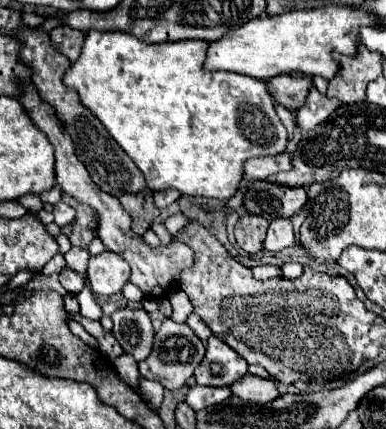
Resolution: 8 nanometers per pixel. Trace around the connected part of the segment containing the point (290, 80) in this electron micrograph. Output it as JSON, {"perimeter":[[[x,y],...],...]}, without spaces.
{"perimeter":[[[280,75],[274,79],[268,79],[268,89],[272,97],[282,103],[284,107],[296,111],[306,101],[306,95],[314,87],[312,77],[292,77],[292,75]]]}

